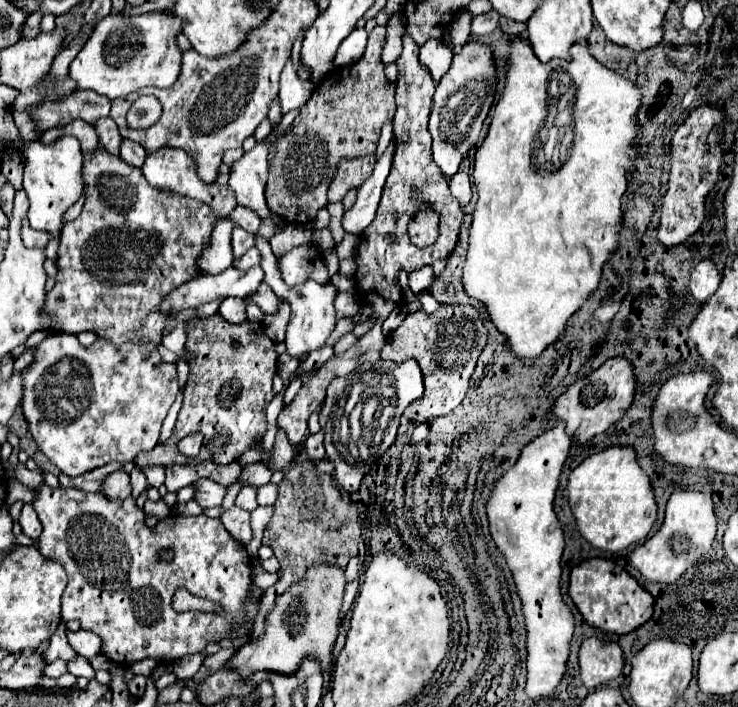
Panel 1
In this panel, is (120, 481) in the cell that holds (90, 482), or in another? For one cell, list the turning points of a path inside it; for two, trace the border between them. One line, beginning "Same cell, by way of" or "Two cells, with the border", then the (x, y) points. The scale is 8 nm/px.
Two cells, with the border (99, 493), (102, 482), (112, 472), (122, 467)

